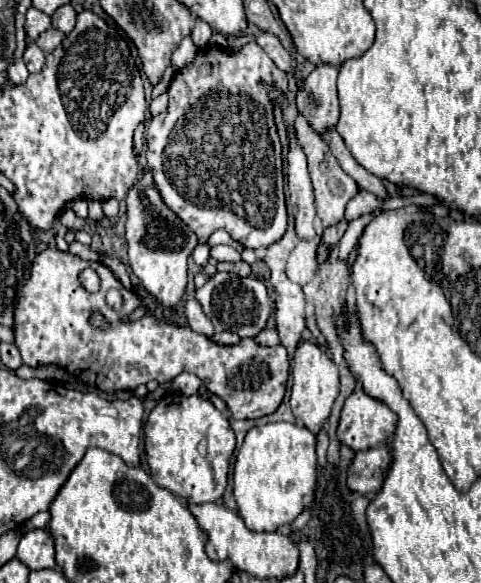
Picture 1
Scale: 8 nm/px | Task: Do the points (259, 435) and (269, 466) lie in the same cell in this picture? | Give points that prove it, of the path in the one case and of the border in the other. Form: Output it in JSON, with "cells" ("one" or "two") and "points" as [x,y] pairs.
{"cells":"one","points":[[262,451]]}

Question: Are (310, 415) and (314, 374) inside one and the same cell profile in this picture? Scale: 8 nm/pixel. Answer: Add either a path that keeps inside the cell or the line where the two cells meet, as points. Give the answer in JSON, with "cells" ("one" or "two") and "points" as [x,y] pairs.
{"cells":"one","points":[[313,415],[317,404]]}

